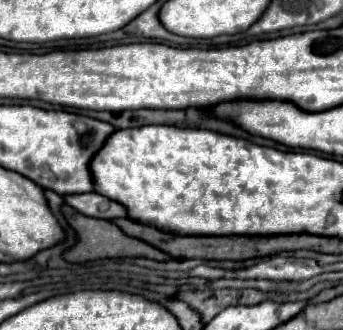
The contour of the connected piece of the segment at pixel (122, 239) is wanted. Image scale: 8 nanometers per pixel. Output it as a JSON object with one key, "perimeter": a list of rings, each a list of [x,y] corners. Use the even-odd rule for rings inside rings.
{"perimeter":[[[76,215],[68,223],[76,229],[78,239],[80,239],[78,245],[74,245],[70,251],[64,253],[64,259],[70,263],[86,263],[86,261],[96,261],[96,259],[116,259],[116,257],[146,257],[146,259],[154,259],[154,261],[170,261],[172,259],[168,253],[148,245],[146,241],[128,237],[126,233],[122,233],[122,229],[118,225],[114,225],[110,221]]]}

